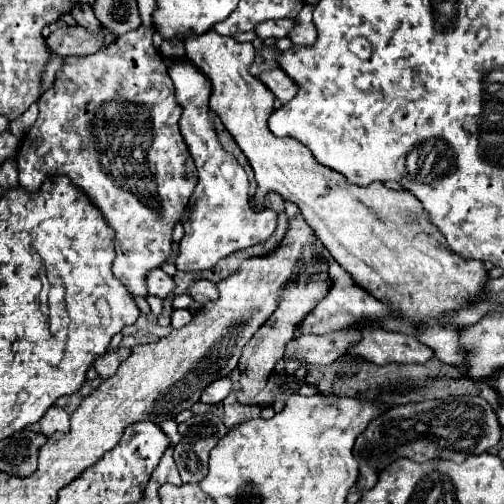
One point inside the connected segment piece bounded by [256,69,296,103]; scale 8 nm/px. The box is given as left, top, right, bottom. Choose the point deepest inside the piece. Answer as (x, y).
(278, 82)

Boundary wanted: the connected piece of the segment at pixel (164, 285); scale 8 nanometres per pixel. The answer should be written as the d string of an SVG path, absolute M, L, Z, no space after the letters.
M154 269L154 271L148 273L148 277L146 277L146 291L148 291L148 295L164 299L172 289L174 289L172 277L166 275L162 269Z

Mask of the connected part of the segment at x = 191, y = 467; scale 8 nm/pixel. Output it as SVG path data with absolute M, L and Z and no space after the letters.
M212 413L192 415L178 425L180 443L174 447L174 461L182 483L200 483L208 473L208 453L228 433L222 417Z

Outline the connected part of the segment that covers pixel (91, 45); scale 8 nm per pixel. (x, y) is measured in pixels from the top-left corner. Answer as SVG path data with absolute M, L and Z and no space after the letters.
M74 25L74 27L58 27L46 37L46 47L52 57L78 57L78 55L90 55L110 43L114 43L116 37L110 35L102 27L102 39L94 39L84 27Z

